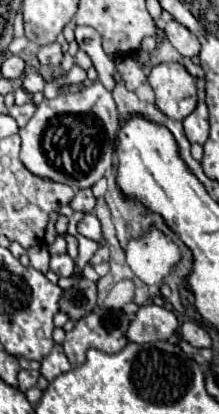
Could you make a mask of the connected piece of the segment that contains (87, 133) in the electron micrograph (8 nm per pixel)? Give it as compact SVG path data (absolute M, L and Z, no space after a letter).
M98 80L76 94L60 94L54 100L42 100L30 122L20 128L20 162L38 178L68 184L78 190L92 188L106 170L112 168L118 124L114 98Z

